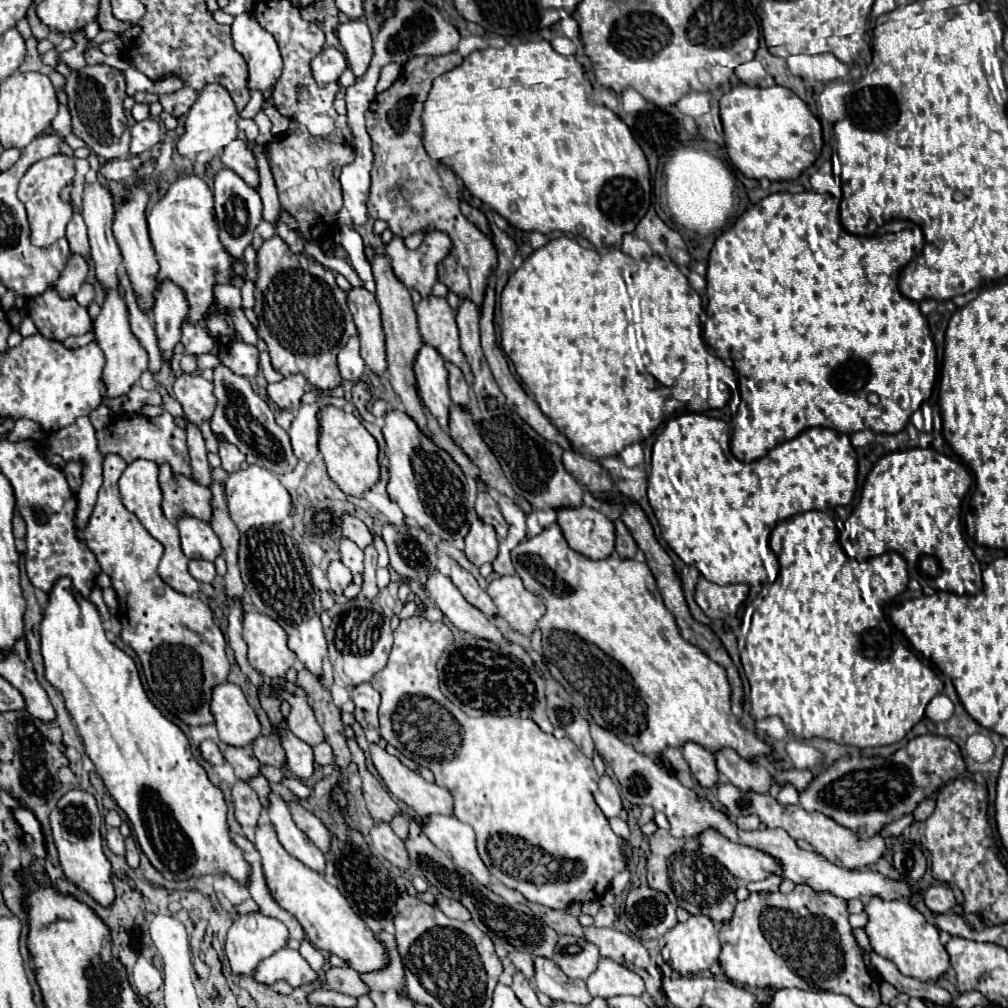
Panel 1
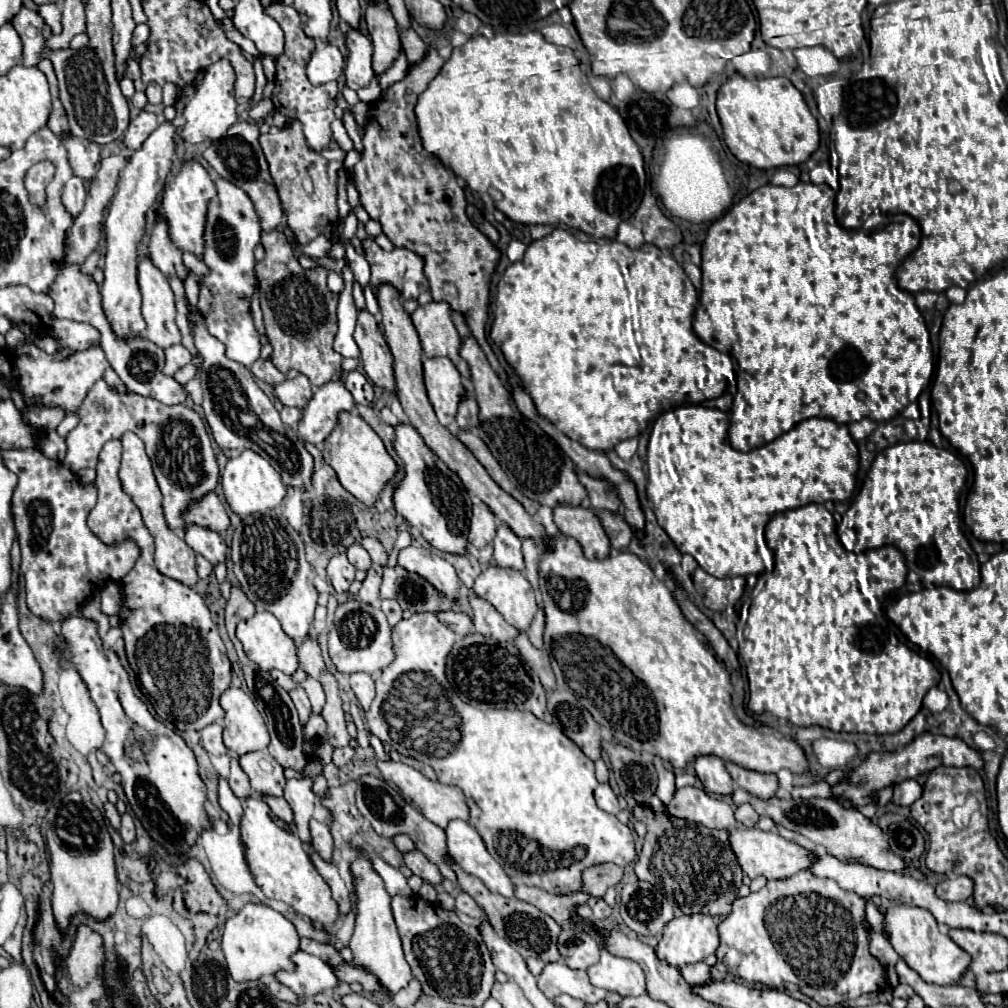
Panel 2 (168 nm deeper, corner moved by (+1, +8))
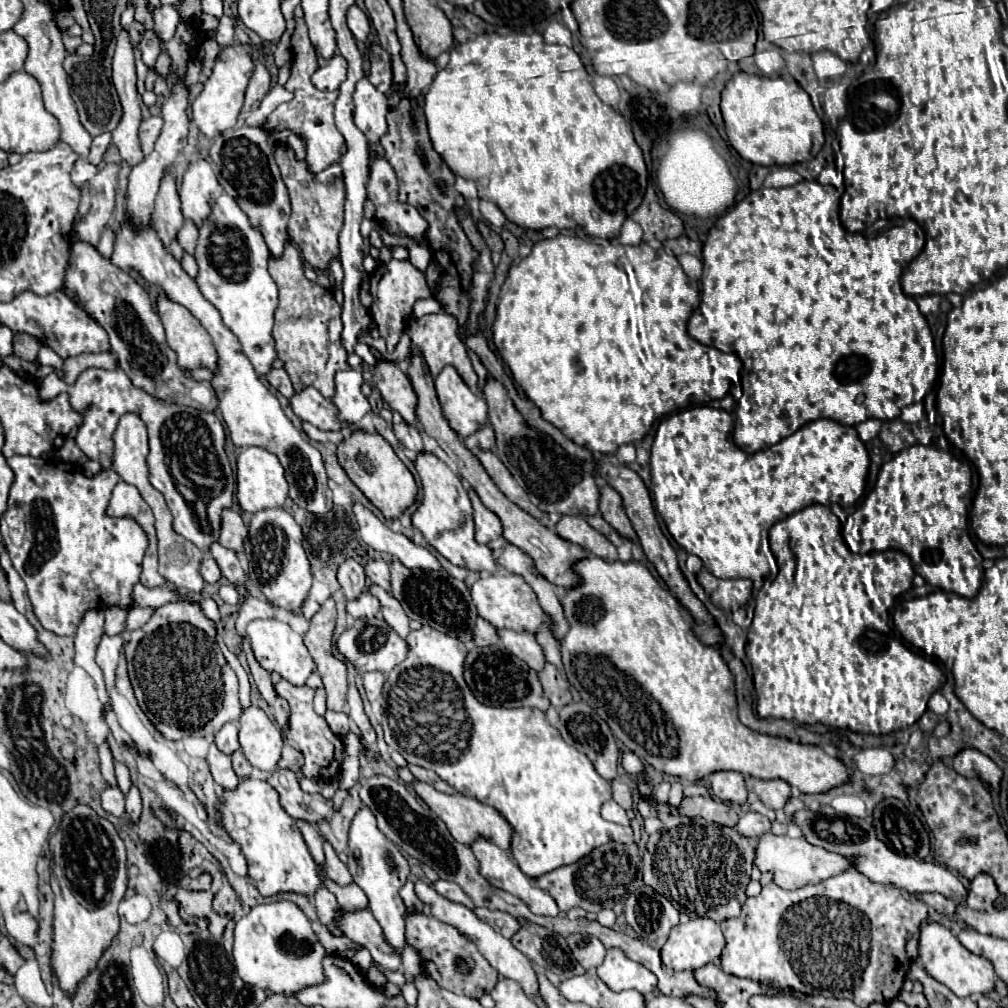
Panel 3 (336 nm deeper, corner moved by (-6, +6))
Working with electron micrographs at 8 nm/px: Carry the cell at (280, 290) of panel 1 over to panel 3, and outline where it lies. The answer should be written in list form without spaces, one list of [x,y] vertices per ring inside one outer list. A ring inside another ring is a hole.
[[[287,242],[279,258],[269,258],[269,274],[279,288],[279,306],[275,310],[275,350],[283,360],[295,392],[315,386],[323,396],[335,394],[335,372],[347,370],[347,350],[341,344],[341,306],[329,288],[323,288],[303,276],[303,258],[295,244]]]

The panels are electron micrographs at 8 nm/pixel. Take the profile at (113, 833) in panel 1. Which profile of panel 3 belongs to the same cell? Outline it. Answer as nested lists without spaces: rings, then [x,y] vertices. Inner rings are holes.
[[[107,786],[101,792],[101,802],[103,802],[103,810],[105,812],[109,812],[113,816],[119,816],[119,818],[125,816],[125,796],[121,794],[119,788]]]

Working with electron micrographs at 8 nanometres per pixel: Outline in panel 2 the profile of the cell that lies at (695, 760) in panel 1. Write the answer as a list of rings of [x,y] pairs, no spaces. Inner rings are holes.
[[[700,756],[694,762],[694,772],[700,778],[706,792],[724,794],[724,796],[734,792],[734,782],[724,766],[724,760],[716,756]]]

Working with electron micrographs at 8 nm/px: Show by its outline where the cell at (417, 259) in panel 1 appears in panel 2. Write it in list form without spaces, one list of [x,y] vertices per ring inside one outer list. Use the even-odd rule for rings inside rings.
[[[372,238],[364,240],[362,246],[372,268],[370,284],[374,288],[380,284],[390,284],[400,292],[402,300],[418,298],[428,290],[428,280],[424,278],[424,260],[418,254],[404,248],[384,252]]]

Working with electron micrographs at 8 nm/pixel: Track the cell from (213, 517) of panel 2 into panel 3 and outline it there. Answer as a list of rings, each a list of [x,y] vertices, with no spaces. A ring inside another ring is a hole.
[[[225,508],[219,544],[223,544],[229,550],[241,550],[245,536],[247,536],[247,530],[245,530],[245,524],[243,524],[241,516],[237,512],[233,512],[231,508]]]

